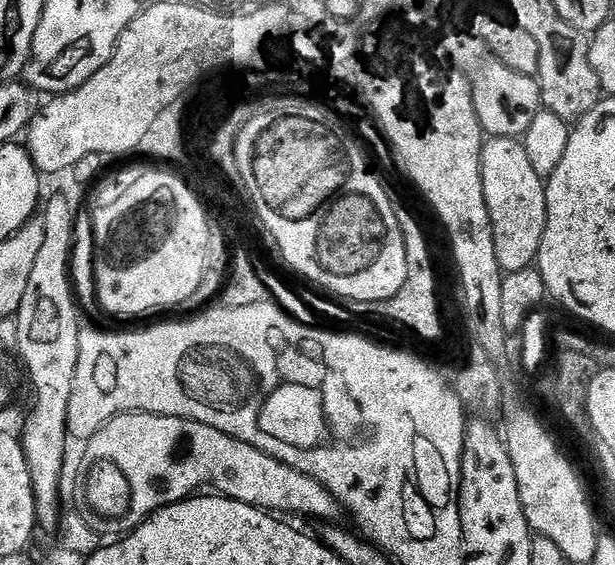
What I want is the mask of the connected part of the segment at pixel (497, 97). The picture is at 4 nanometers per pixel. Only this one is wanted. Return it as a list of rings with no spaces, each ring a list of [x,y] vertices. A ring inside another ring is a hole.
[[[472,30],[465,32],[449,32],[442,38],[441,44],[449,55],[453,66],[471,82],[471,90],[475,98],[475,112],[479,114],[479,122],[486,137],[511,136],[524,137],[527,126],[543,109],[541,106],[541,90],[537,76],[519,74],[510,70],[504,62],[499,62],[495,54],[491,54],[491,46],[483,42]]]

